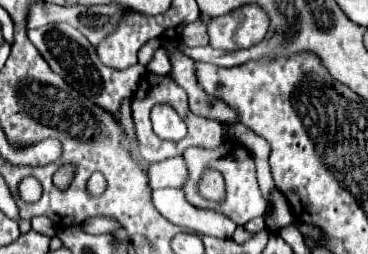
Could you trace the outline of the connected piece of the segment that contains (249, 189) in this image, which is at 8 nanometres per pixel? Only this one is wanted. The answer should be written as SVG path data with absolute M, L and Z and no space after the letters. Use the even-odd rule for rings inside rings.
M224 142L224 146L222 146L222 148L216 148L216 150L190 148L190 150L186 150L182 156L184 156L186 168L188 168L188 180L186 180L186 186L182 186L182 190L184 190L184 194L186 194L186 200L188 200L192 206L202 208L202 210L220 212L220 214L228 216L228 218L230 218L234 224L238 224L238 226L242 226L242 224L246 224L248 220L252 220L252 218L264 214L264 198L262 198L260 188L258 188L258 182L256 182L256 164L254 164L252 154L250 154L244 146L232 144L232 142ZM206 166L214 166L214 168L220 170L222 176L224 176L226 190L228 190L228 196L226 196L224 204L206 202L204 198L198 196L196 184L198 184L198 178L200 178L200 174L202 174L202 168L206 168Z

